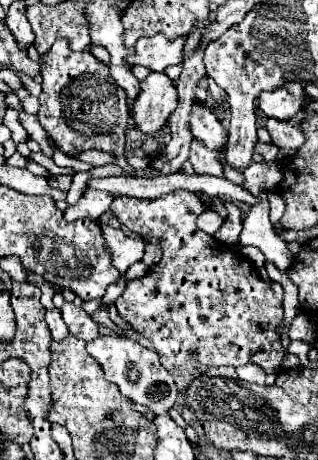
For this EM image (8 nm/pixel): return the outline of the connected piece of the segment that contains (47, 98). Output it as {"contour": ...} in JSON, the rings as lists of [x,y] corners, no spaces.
{"contour":[[[56,40],[54,46],[40,56],[42,68],[42,94],[38,120],[48,136],[68,154],[98,148],[116,156],[114,164],[120,164],[126,174],[134,174],[134,168],[126,164],[124,156],[124,134],[128,124],[126,94],[112,82],[108,64],[100,62],[92,52],[74,52],[68,42]]]}

